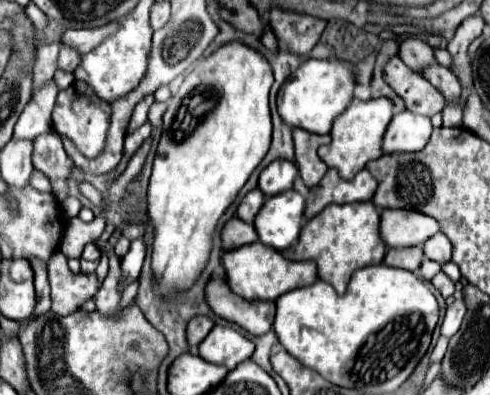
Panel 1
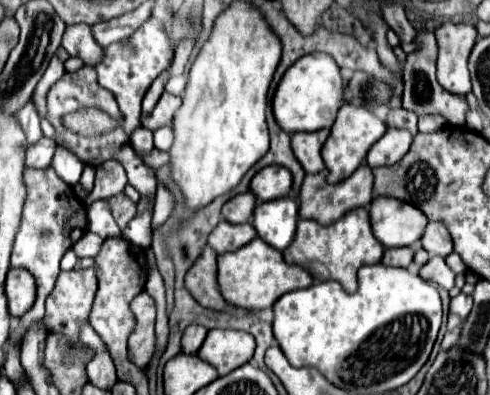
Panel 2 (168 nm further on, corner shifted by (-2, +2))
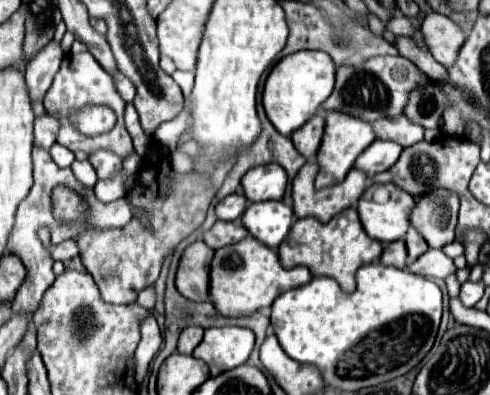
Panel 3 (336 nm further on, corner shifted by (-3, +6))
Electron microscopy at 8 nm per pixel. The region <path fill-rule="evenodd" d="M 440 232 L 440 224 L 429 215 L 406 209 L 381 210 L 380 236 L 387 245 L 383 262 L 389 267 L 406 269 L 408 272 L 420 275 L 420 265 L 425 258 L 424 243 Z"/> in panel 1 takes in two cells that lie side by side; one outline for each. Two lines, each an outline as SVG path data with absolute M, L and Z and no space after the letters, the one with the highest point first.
M406 209L381 210L380 236L387 248L423 247L440 232L440 224L429 215Z
M423 247L387 248L383 262L389 267L406 269L406 271L420 275L419 269L425 254Z

